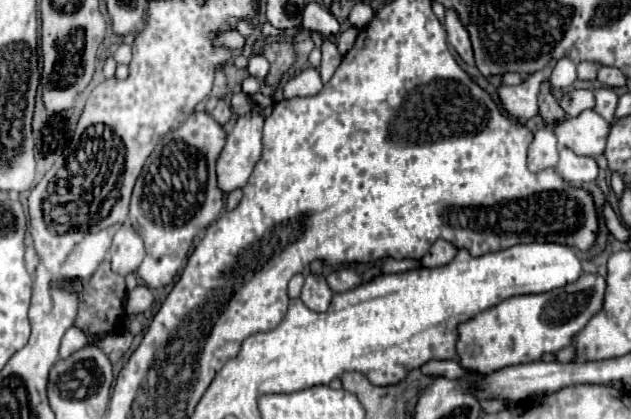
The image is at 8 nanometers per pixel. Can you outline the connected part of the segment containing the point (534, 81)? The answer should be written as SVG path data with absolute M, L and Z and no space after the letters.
M553 60L543 70L529 75L525 79L525 83L521 83L521 85L515 85L515 87L501 85L501 87L497 87L499 101L501 101L503 109L511 117L527 121L527 119L537 115L537 93L539 93L539 87L541 87L541 83L544 80L550 77L555 64L556 61Z

